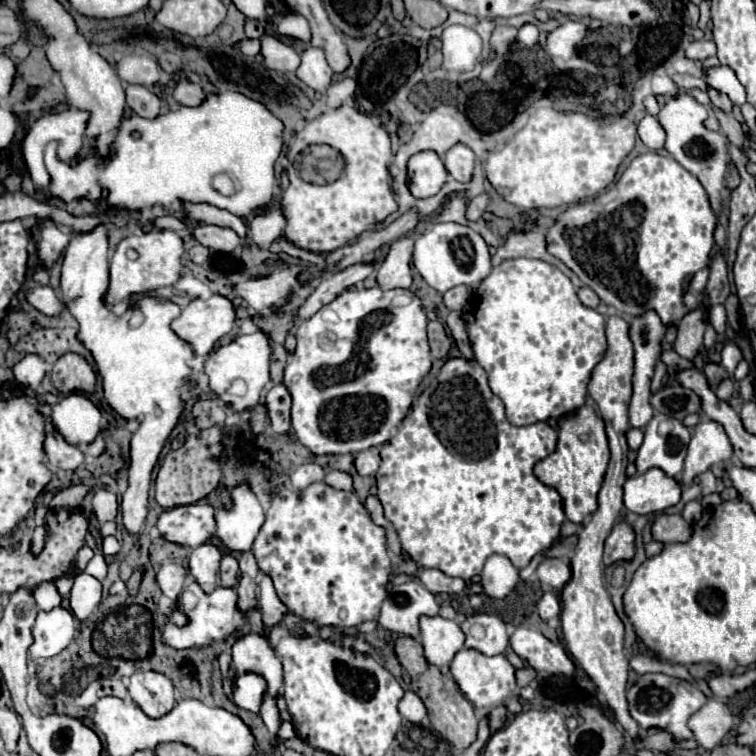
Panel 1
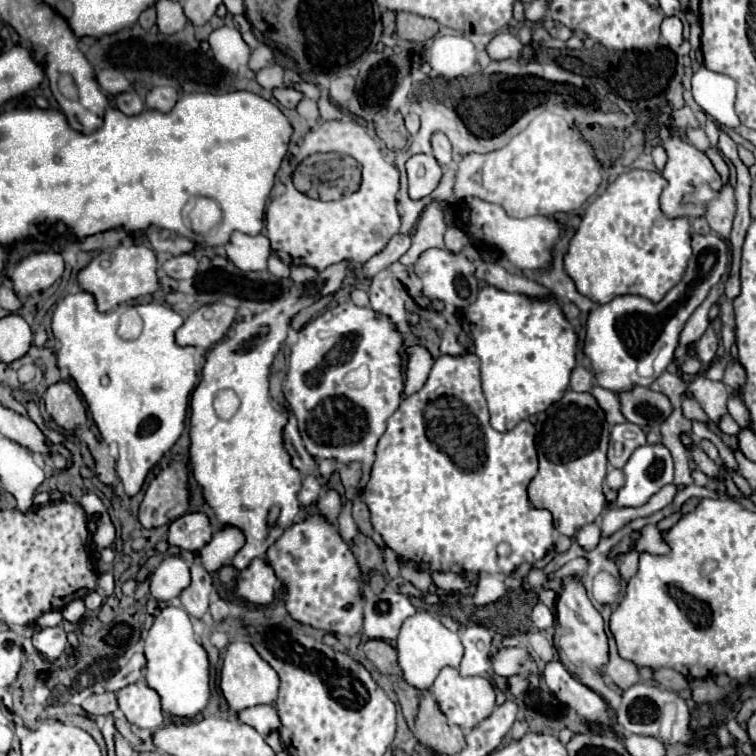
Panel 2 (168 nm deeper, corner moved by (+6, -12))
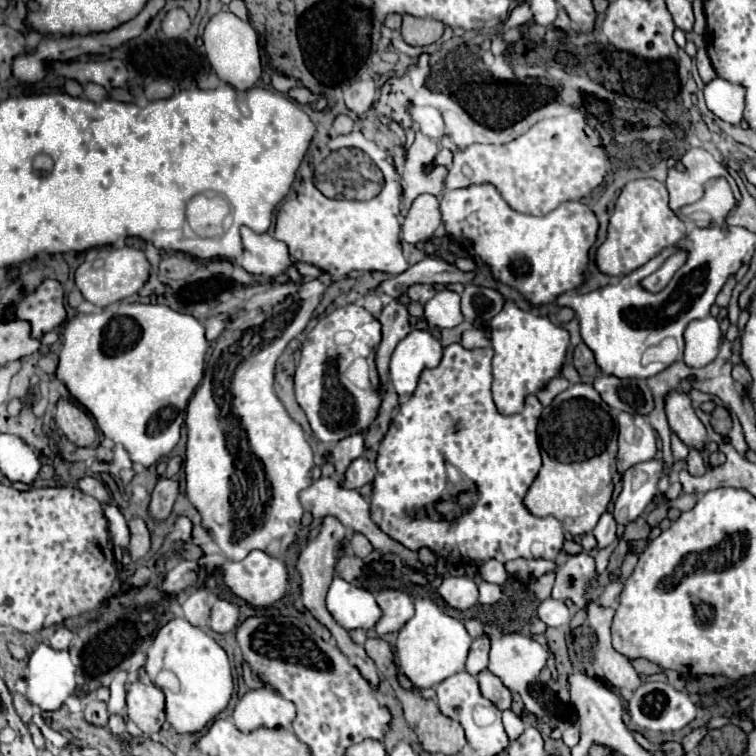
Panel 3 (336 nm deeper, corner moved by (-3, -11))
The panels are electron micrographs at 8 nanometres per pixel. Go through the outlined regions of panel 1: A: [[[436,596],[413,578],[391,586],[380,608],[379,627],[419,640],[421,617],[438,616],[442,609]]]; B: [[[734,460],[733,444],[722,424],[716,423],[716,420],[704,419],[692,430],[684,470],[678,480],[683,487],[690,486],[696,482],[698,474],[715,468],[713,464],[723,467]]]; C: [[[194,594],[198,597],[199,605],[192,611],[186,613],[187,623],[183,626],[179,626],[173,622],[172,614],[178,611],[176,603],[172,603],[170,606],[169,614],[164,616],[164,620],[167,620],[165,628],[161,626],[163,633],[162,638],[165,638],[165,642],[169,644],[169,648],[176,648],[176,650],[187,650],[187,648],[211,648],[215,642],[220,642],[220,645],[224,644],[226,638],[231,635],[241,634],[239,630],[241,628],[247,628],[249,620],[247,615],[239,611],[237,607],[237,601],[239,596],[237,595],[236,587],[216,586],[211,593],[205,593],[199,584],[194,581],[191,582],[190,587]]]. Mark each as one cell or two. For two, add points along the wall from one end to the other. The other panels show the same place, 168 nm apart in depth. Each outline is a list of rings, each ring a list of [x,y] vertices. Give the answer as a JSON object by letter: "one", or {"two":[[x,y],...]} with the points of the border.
{"A":"one","B":"one","C":"one"}

